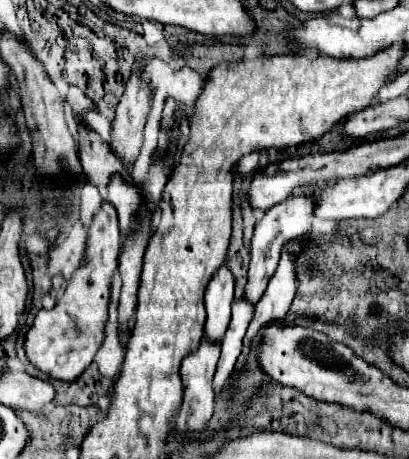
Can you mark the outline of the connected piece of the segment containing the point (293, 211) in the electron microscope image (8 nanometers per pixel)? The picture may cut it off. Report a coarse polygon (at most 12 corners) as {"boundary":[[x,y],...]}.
{"boundary":[[303,192],[257,220],[245,294],[257,304],[283,244],[311,230]]}

